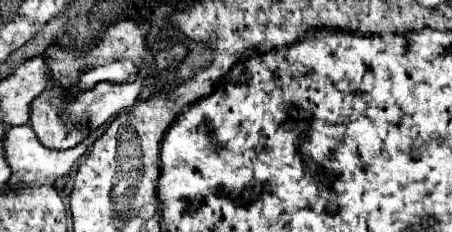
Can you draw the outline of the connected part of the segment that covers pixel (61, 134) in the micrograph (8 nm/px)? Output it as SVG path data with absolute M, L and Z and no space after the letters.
M42 91L30 105L30 127L48 149L70 149L88 137L86 127L62 123L60 91Z

